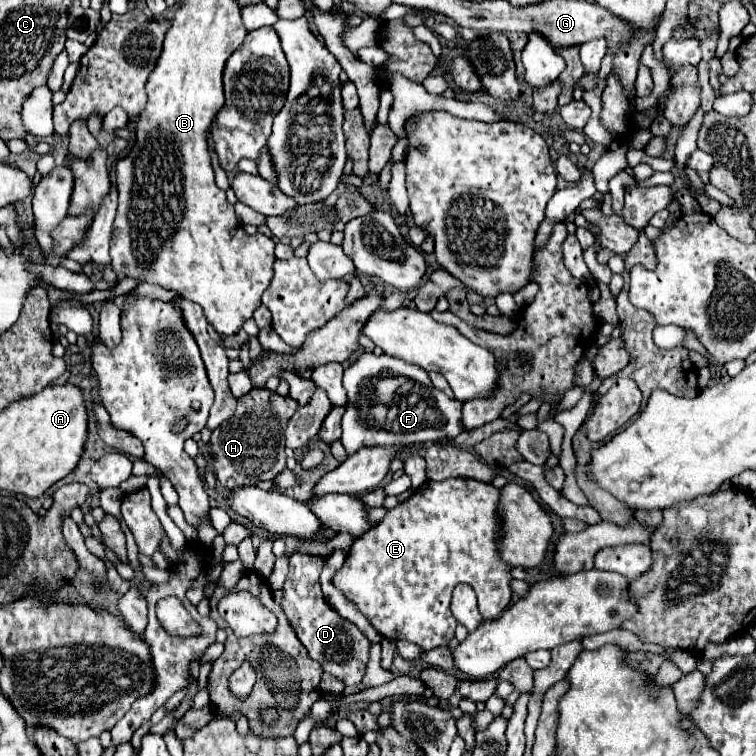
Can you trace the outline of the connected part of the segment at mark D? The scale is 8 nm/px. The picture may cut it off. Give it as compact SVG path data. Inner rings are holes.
M293 552L289 556L289 574L283 584L283 598L281 608L293 626L295 634L299 636L301 644L307 648L309 656L323 666L325 672L339 678L345 686L359 686L369 662L371 642L361 634L361 630L351 624L349 620L341 618L325 600L321 586L319 586L319 572L323 566L321 556Z

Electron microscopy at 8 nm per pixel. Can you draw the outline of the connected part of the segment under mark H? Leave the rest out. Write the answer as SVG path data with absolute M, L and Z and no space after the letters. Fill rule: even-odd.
M253 388L237 400L233 418L215 428L209 440L213 472L225 490L233 492L239 486L255 486L261 480L273 480L285 468L283 432L297 406L297 400L291 396L279 396L267 388Z

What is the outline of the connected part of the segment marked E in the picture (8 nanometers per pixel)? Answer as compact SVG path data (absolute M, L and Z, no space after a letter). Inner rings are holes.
M451 478L451 480L445 480L445 482L425 482L423 486L417 488L417 492L413 492L413 496L401 504L397 504L395 508L391 508L385 518L373 526L371 530L367 530L363 536L355 538L351 550L349 550L349 556L343 564L343 568L337 572L335 576L335 588L341 590L345 594L345 598L349 602L353 602L359 612L373 624L373 628L383 636L383 638L389 638L389 640L409 640L409 642L415 642L419 644L423 650L431 650L431 648L439 648L439 646L447 646L449 640L455 636L455 618L451 614L451 592L457 584L465 582L469 584L473 590L477 590L477 600L479 600L479 612L483 616L483 620L493 620L497 618L511 602L511 586L509 582L513 580L511 574L509 574L509 566L501 562L501 558L497 556L497 546L495 546L495 530L497 530L497 516L495 516L495 506L497 506L497 500L499 500L499 490L491 484L485 484L485 482L479 482L479 480L471 480L471 478Z

